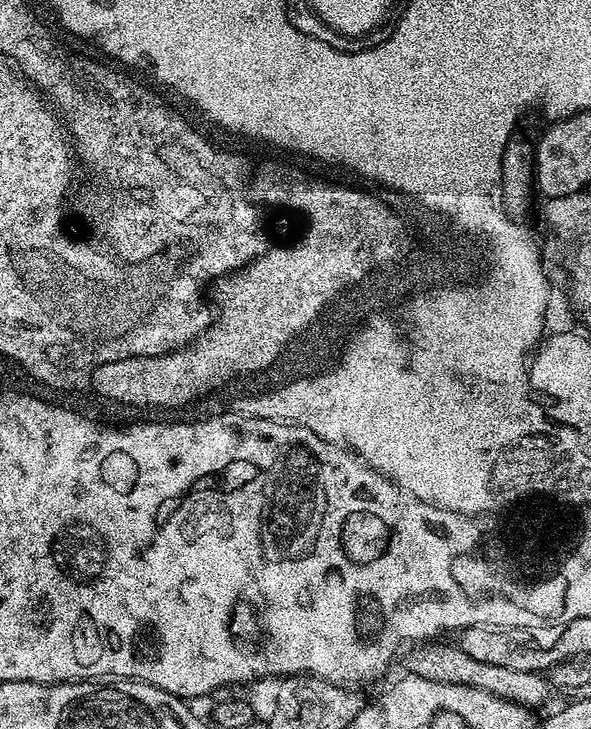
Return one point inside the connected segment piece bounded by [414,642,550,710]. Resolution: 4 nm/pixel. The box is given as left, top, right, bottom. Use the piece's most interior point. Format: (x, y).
(447, 663)

